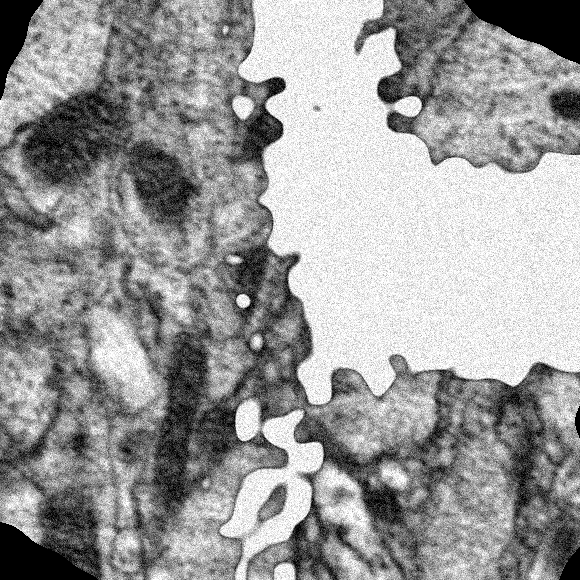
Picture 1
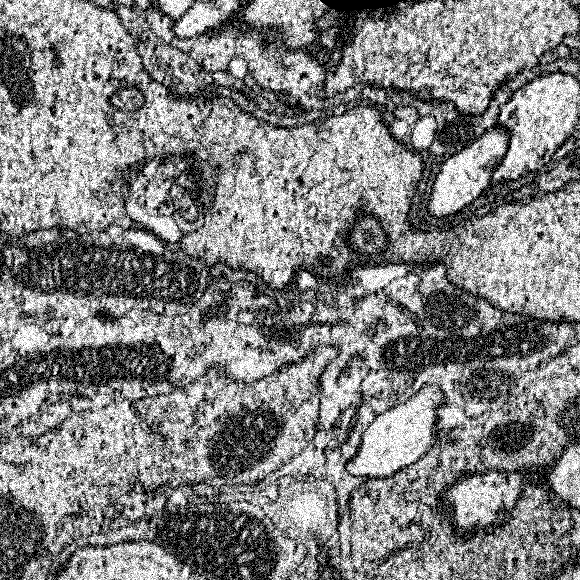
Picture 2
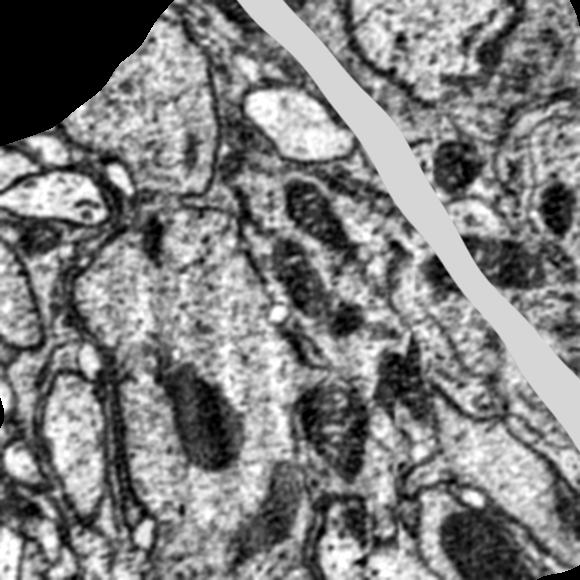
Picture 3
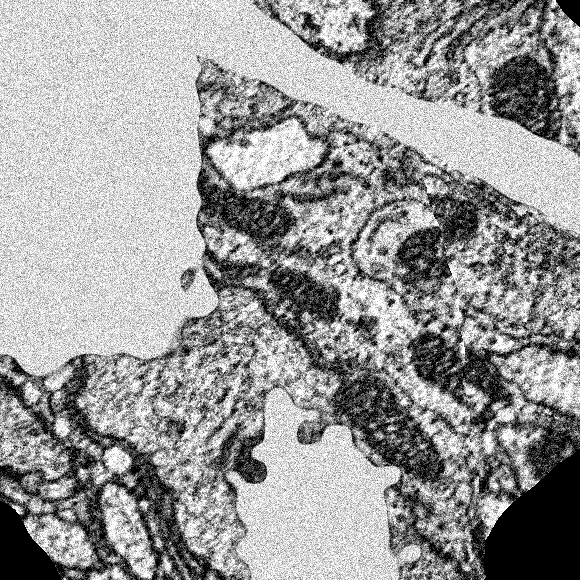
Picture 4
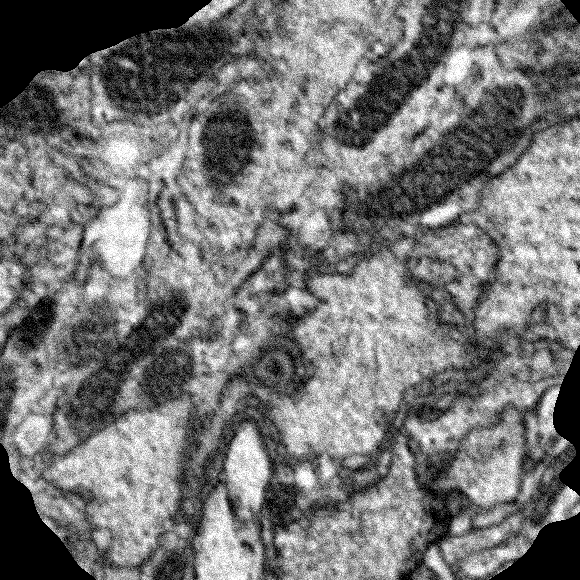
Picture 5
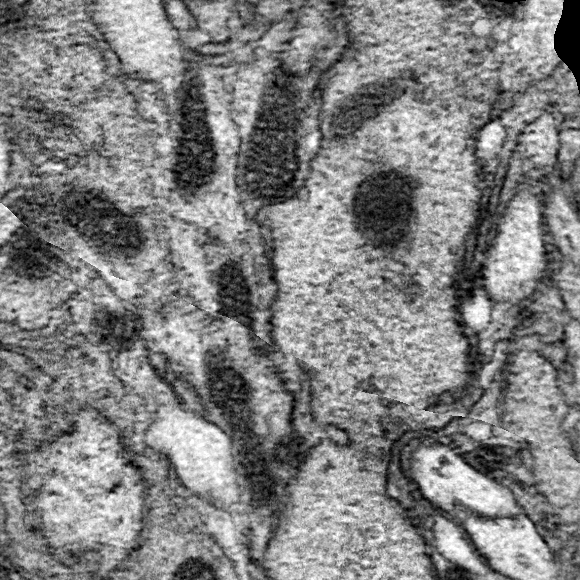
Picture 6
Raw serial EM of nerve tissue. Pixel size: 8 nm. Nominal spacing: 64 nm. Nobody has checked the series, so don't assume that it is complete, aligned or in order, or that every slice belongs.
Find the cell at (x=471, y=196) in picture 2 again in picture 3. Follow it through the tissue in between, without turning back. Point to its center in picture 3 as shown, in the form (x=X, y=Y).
(x=72, y=196)

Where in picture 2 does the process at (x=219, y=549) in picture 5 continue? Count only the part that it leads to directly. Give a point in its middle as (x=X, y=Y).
(x=541, y=116)

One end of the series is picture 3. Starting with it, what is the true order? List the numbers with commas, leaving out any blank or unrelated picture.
3, 6, 4, 1, 2, 5

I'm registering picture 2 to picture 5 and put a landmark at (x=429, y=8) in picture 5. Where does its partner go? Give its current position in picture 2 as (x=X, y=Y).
(x=11, y=399)

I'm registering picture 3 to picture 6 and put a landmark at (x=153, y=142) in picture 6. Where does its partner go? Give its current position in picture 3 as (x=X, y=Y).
(x=448, y=367)

